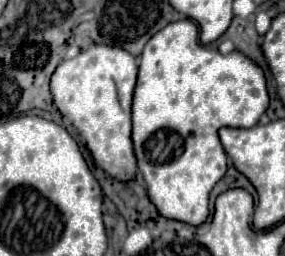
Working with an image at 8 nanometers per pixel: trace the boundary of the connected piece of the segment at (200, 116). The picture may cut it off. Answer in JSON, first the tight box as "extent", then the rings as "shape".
{"extent":[131,19,266,227],"shape":[[[190,19],[158,31],[140,55],[131,118],[138,169],[160,215],[194,227],[202,225],[208,219],[208,195],[228,169],[218,129],[254,127],[266,109],[264,71],[244,53],[222,54],[216,44],[200,43],[198,26]]]}

